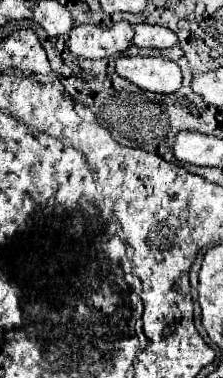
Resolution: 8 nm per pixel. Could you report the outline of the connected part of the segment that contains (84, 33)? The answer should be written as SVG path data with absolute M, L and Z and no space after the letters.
M126 21L104 29L98 25L76 25L70 31L68 47L76 57L104 59L122 53L130 45L132 33L132 25Z

